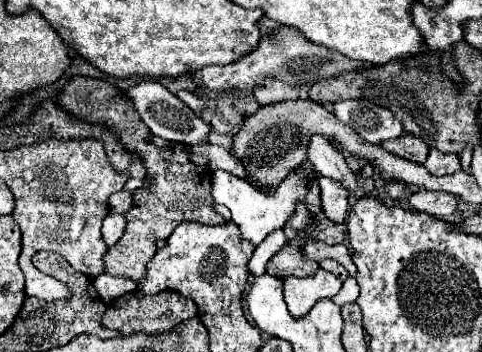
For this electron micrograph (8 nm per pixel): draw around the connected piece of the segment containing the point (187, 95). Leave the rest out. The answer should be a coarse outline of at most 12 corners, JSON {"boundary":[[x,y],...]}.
{"boundary":[[187,90],[177,96],[195,112],[202,110],[203,101]]}

